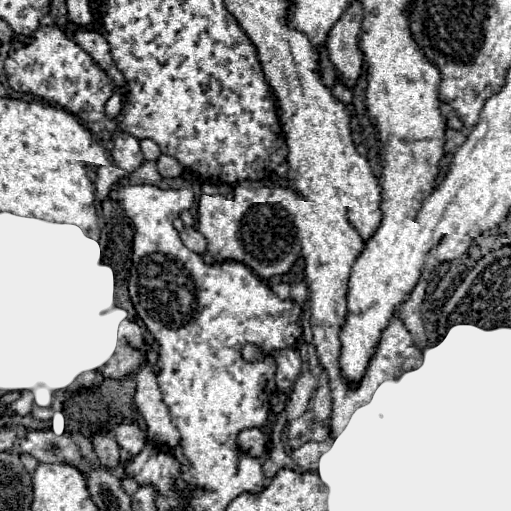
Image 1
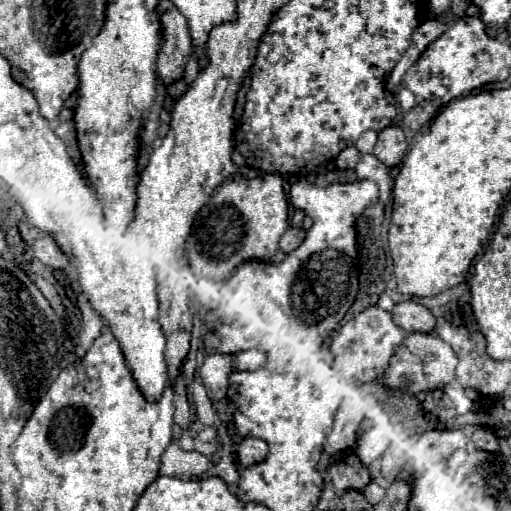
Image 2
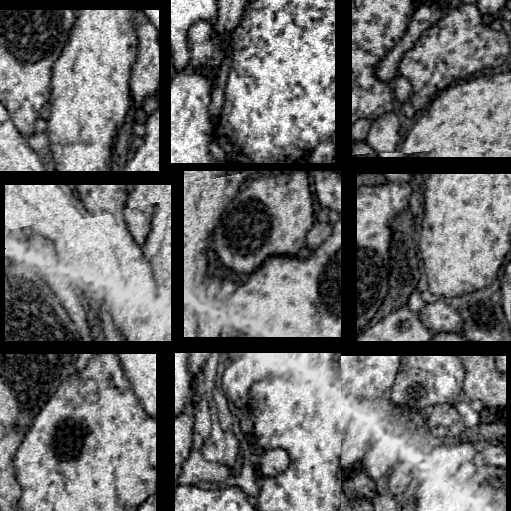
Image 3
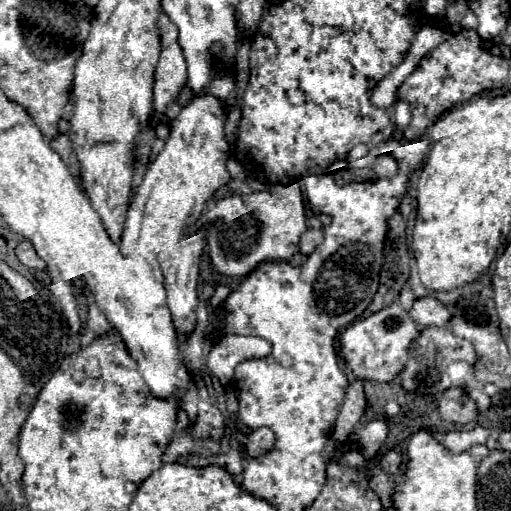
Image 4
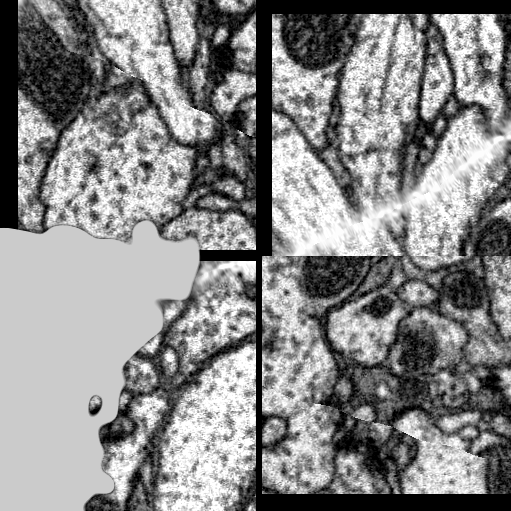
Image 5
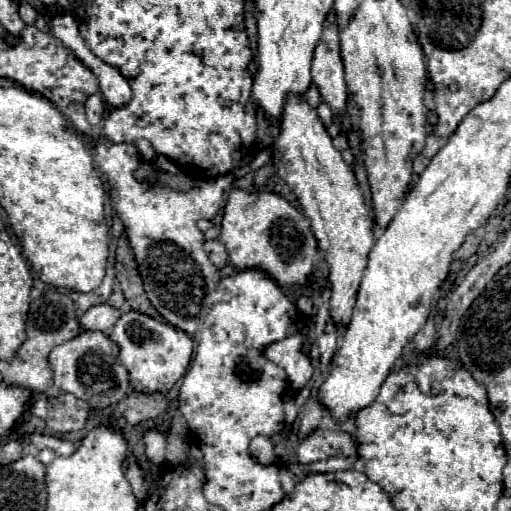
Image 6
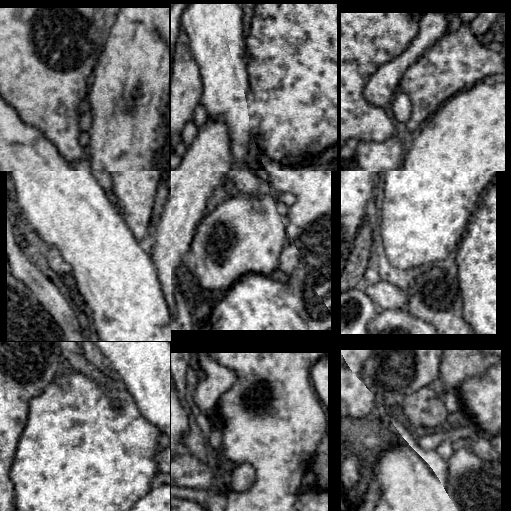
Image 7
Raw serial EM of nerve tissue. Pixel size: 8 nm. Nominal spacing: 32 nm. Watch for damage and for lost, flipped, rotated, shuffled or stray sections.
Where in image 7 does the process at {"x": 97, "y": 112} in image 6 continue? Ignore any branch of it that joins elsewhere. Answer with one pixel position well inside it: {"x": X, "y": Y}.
{"x": 402, "y": 107}

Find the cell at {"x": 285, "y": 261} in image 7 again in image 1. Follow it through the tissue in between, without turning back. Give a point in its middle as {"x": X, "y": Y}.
{"x": 191, "y": 238}

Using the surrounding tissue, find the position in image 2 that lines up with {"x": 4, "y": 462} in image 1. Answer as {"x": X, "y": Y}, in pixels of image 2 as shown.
{"x": 482, "y": 460}

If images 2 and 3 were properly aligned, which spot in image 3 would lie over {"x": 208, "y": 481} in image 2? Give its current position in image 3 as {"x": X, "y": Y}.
{"x": 228, "y": 491}

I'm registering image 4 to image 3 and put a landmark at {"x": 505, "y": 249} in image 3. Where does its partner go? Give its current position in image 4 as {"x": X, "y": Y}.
{"x": 496, "y": 245}

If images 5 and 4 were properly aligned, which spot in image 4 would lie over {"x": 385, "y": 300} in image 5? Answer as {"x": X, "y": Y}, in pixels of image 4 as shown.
{"x": 394, "y": 317}

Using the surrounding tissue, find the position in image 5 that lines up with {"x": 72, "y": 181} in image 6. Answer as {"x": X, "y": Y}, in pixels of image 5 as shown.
{"x": 191, "y": 434}

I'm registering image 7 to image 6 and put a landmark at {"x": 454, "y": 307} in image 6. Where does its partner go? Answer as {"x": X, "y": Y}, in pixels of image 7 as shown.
{"x": 70, "y": 321}

